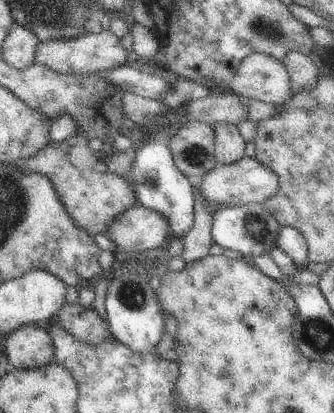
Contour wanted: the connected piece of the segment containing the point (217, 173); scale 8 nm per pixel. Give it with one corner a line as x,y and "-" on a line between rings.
243,157
233,164
217,164
201,179
199,192
203,200
222,204
222,206
243,206
250,204
264,204
275,196
279,190
279,176
265,168
257,159

